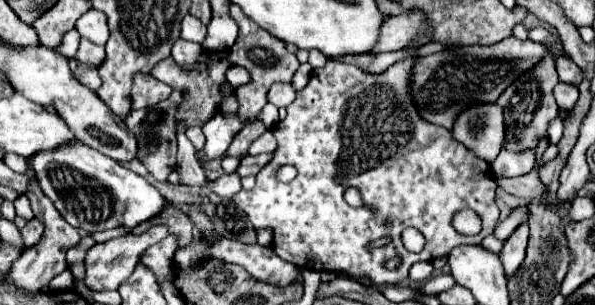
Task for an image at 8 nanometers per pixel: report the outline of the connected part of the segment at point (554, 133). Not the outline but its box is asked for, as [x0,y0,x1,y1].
[549,111,567,145]

